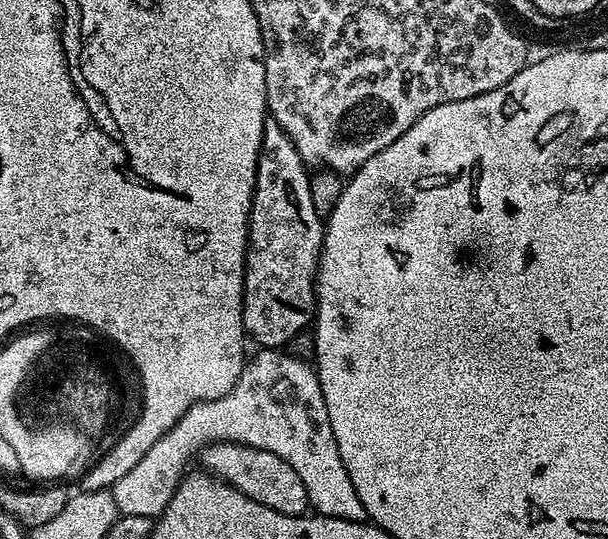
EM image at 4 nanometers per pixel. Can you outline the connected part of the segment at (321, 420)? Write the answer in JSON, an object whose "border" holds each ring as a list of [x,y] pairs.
{"border":[[[261,348],[258,354],[248,359],[245,371],[239,376],[235,388],[227,392],[227,396],[219,396],[219,400],[197,402],[165,433],[155,440],[151,448],[115,484],[111,493],[117,505],[118,515],[147,516],[158,519],[167,508],[167,504],[175,496],[177,486],[186,473],[189,461],[212,444],[212,442],[234,442],[251,448],[263,448],[263,452],[275,452],[279,460],[287,460],[299,480],[303,480],[303,488],[309,493],[309,505],[318,514],[326,518],[342,518],[343,520],[366,521],[363,504],[359,504],[359,496],[355,492],[355,484],[351,484],[351,476],[347,476],[347,468],[343,468],[343,460],[339,456],[339,448],[335,444],[335,432],[331,432],[331,420],[327,416],[327,404],[323,404],[323,392],[319,388],[317,371],[301,358],[293,354],[284,354],[281,348]]]}

